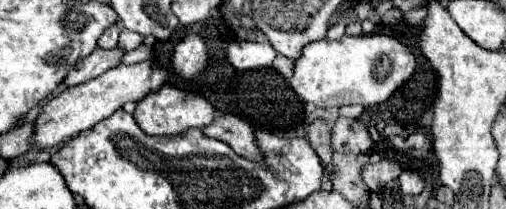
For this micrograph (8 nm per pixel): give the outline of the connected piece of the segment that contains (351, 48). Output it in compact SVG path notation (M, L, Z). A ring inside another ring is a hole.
M361 34L361 36L343 36L339 40L317 40L307 44L301 50L301 56L293 64L293 78L291 88L305 100L313 102L315 106L343 106L343 104L363 104L363 106L377 106L385 102L415 70L415 58L407 46L399 40L385 36L385 34Z

